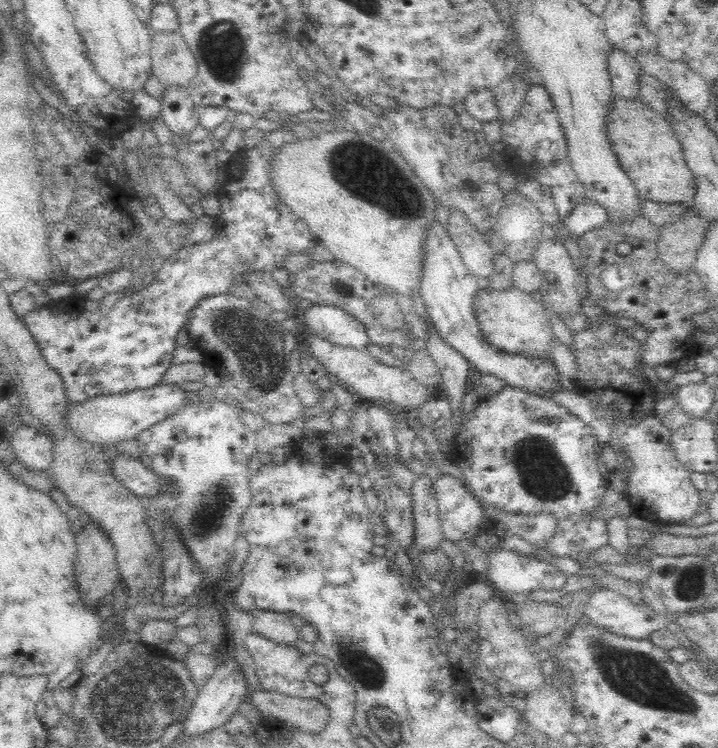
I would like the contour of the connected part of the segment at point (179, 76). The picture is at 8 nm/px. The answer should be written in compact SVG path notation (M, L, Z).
M179 31L152 33L152 74L155 88L186 88L196 76L196 60Z

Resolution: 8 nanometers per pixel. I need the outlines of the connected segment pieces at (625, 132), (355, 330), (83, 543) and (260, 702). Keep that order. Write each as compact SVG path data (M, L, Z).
M615 96L606 124L608 143L641 197L652 202L687 204L693 200L696 183L685 162L680 139L668 120L643 101L624 101Z
M304 304L299 308L299 315L316 336L332 344L364 351L370 343L366 327L340 308Z
M89 520L75 536L77 554L75 556L75 578L82 605L88 608L99 608L106 594L114 591L115 582L119 580L116 563L116 550L111 539Z
M257 686L249 694L249 702L270 717L273 723L283 721L304 732L322 732L330 718L326 705L317 698L291 697L274 691L264 691Z

